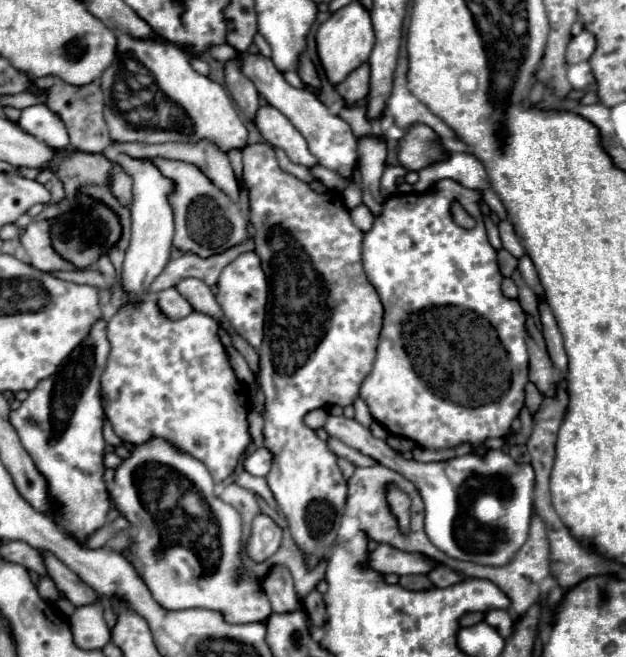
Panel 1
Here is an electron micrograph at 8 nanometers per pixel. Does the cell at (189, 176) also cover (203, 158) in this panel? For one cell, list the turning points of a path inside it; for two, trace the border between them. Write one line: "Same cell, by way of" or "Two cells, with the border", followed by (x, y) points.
Two cells, with the border (154, 158), (179, 160), (195, 165), (196, 168), (201, 169), (205, 173), (208, 180), (220, 192), (228, 195), (238, 204)

